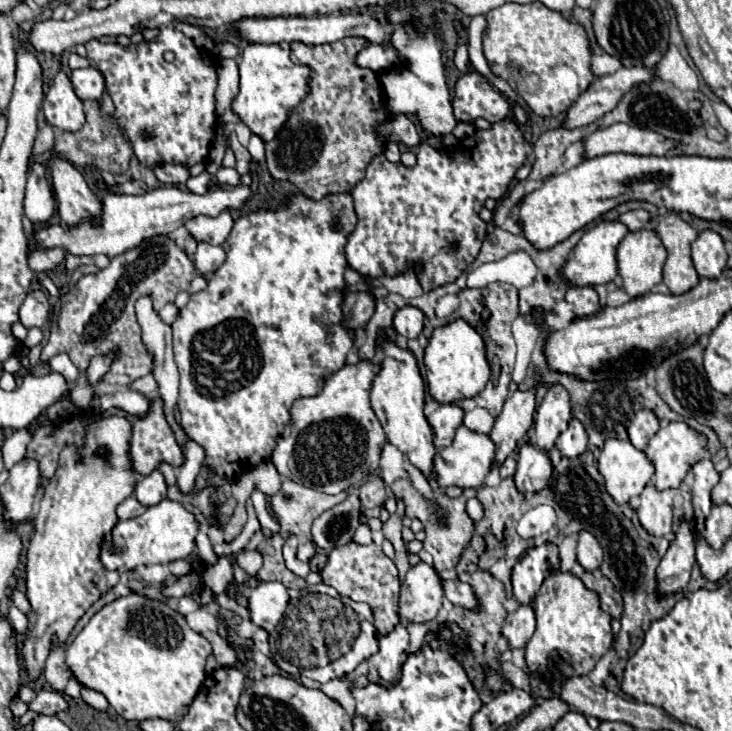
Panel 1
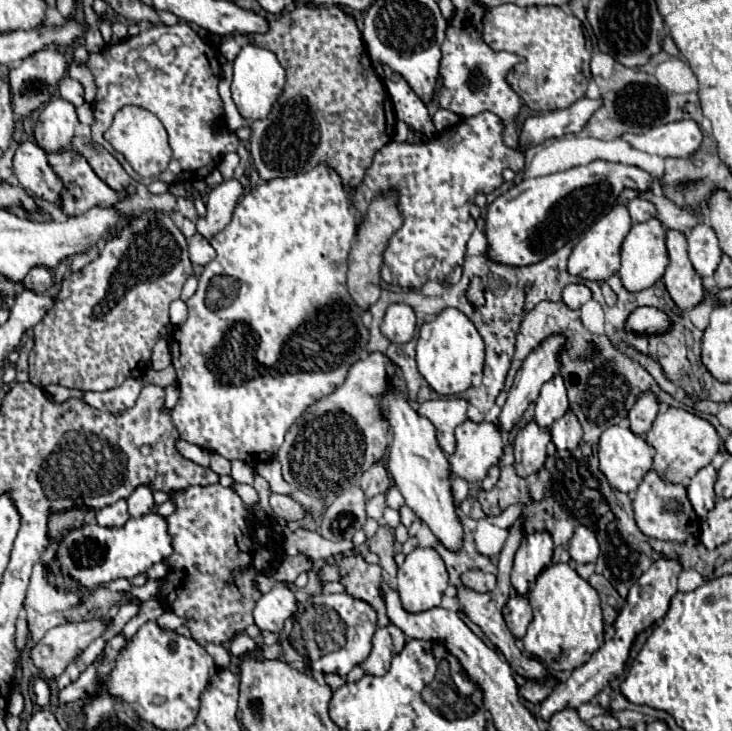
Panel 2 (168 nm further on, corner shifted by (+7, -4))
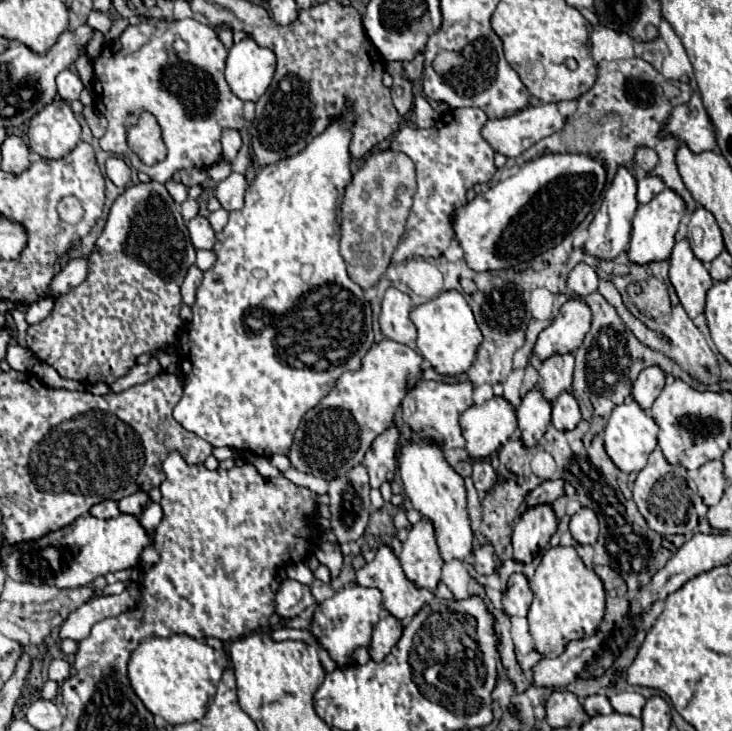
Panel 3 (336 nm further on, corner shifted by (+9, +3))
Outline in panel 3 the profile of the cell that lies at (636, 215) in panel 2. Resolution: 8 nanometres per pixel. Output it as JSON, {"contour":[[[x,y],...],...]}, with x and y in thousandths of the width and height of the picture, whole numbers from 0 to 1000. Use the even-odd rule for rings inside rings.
{"contour":[[[884,238],[884,241],[873,244],[870,274],[873,274],[876,279],[884,279],[884,276],[887,276],[892,268],[898,268],[903,260],[908,260],[906,246],[903,246],[900,241],[889,241],[889,238]]]}

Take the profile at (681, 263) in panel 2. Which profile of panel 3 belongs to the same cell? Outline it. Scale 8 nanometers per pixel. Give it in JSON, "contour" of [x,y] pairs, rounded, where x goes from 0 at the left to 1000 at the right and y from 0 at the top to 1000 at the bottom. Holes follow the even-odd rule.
{"contour":[[[925,328],[914,364],[914,383],[936,427],[949,435],[963,424],[963,402],[974,391],[974,383],[960,358],[947,347],[941,328]]]}

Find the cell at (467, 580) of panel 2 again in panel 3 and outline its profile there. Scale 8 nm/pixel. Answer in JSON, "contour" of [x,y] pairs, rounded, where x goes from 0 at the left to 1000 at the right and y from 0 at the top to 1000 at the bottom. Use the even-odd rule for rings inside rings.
{"contour":[[[660,744],[660,747],[652,747],[649,755],[646,755],[649,766],[646,766],[646,774],[654,785],[671,785],[679,774],[679,761],[676,761],[676,752],[671,744]]]}

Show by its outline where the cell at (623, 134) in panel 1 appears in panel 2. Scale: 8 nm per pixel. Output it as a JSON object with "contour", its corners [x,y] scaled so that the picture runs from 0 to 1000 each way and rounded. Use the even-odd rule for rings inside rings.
{"contour":[[[925,166],[892,174],[876,185],[851,182],[848,190],[857,193],[865,204],[887,212],[939,215],[955,204],[960,185],[949,166]]]}

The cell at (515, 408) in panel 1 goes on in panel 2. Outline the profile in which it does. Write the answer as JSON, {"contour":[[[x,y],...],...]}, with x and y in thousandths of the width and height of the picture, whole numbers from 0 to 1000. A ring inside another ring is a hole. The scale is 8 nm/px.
{"contour":[[[755,458],[755,461],[745,464],[731,480],[725,480],[725,483],[720,486],[720,491],[714,494],[714,499],[712,499],[712,505],[706,508],[704,521],[701,521],[701,527],[698,527],[698,532],[695,532],[693,551],[690,551],[687,560],[684,560],[684,568],[682,568],[682,587],[684,587],[684,590],[695,592],[695,590],[712,576],[712,570],[714,570],[717,560],[723,557],[723,551],[736,543],[739,527],[764,510],[761,483],[769,477],[769,469],[772,469],[772,464],[769,464],[766,458]]]}

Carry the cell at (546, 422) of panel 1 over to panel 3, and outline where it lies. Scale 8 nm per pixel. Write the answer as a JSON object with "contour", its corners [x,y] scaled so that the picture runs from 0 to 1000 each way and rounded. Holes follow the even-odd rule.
{"contour":[[[755,484],[747,490],[739,503],[739,528],[742,539],[750,550],[755,550],[766,536],[780,534],[780,520],[783,520],[783,484]]]}

